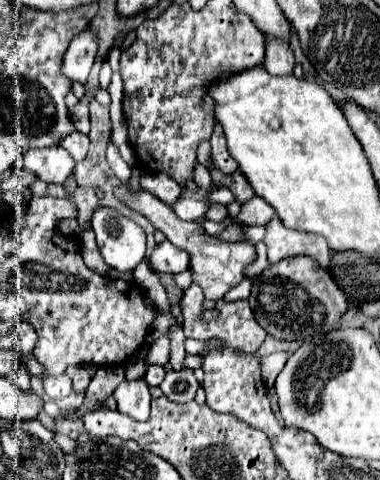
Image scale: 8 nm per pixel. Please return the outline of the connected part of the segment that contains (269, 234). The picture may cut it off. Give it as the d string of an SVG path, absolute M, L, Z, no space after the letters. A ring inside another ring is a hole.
M276 215L266 223L264 243L268 247L270 263L278 263L286 257L308 255L308 257L314 257L322 267L330 265L332 249L328 247L326 239L322 235L286 229Z

